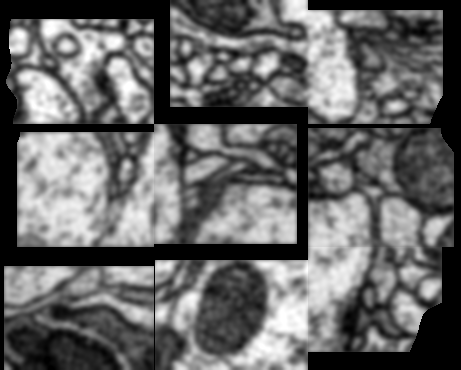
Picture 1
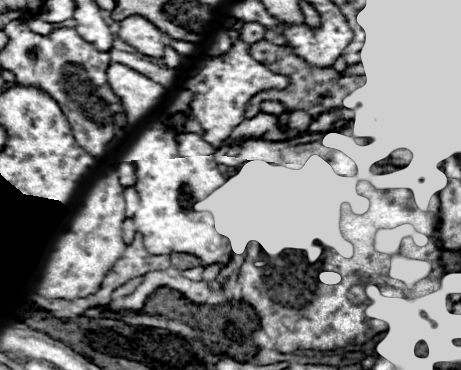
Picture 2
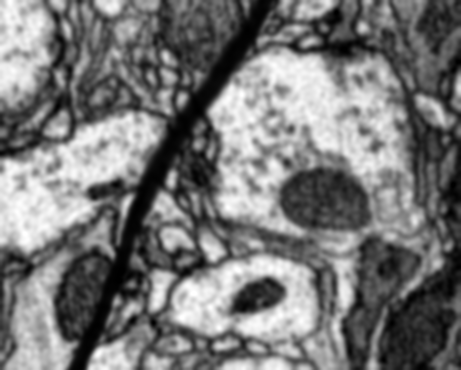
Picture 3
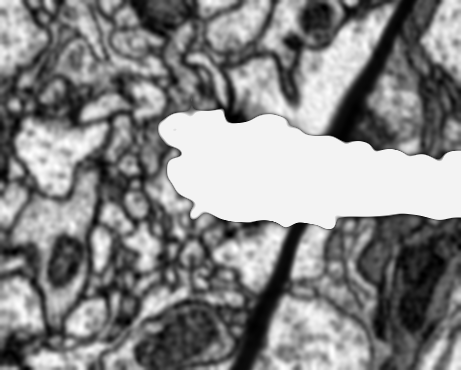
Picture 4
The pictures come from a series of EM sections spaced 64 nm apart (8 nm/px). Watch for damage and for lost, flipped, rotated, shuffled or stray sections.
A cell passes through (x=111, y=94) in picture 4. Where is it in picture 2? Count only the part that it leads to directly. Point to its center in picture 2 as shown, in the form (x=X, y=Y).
(x=311, y=16)

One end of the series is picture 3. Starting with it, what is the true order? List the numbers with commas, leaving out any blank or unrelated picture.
3, 1, 2, 4

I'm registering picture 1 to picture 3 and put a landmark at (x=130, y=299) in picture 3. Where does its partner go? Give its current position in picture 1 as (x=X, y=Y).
(x=179, y=68)

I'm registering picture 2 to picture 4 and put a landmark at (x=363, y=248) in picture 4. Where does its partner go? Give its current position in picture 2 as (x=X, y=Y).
(x=182, y=294)

